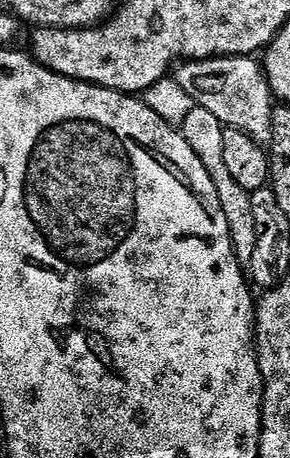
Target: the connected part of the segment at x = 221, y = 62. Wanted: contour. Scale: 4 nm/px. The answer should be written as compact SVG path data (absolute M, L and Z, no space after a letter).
M232 56L207 58L204 62L188 61L182 67L181 85L200 111L208 110L208 115L219 120L224 127L252 136L266 135L271 129L273 91L264 67L260 63L258 66L255 60L251 56Z

